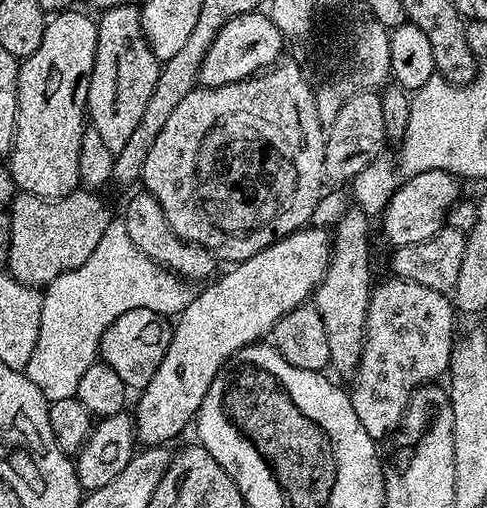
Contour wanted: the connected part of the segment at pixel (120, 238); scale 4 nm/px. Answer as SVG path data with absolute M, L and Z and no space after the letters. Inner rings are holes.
M112 219L105 234L101 234L101 242L97 242L93 254L89 254L89 258L85 258L85 262L81 262L77 270L69 270L46 285L42 293L44 305L41 311L41 328L38 331L37 346L34 347L25 369L27 377L38 386L49 402L74 396L77 386L81 386L81 377L85 375L85 370L89 370L89 366L97 362L99 343L105 330L109 330L109 326L113 326L113 322L117 322L121 314L128 310L153 310L162 316L175 318L185 310L185 306L189 306L189 302L193 302L195 294L196 289L182 276L162 268L156 260L137 250L122 219Z

